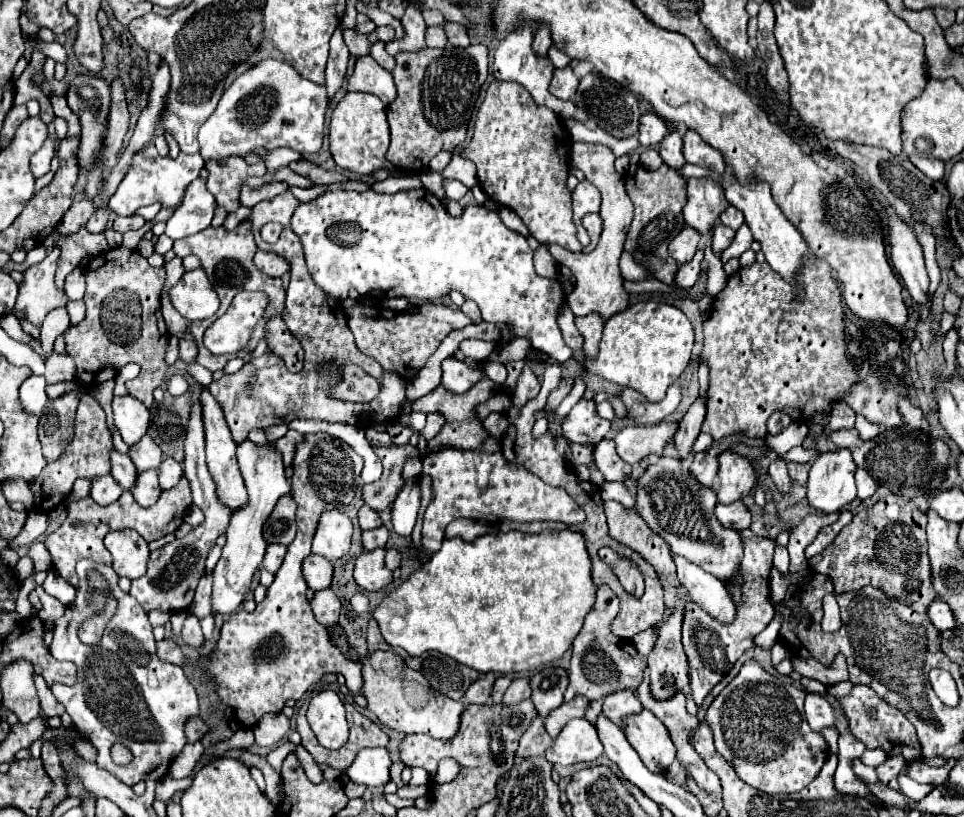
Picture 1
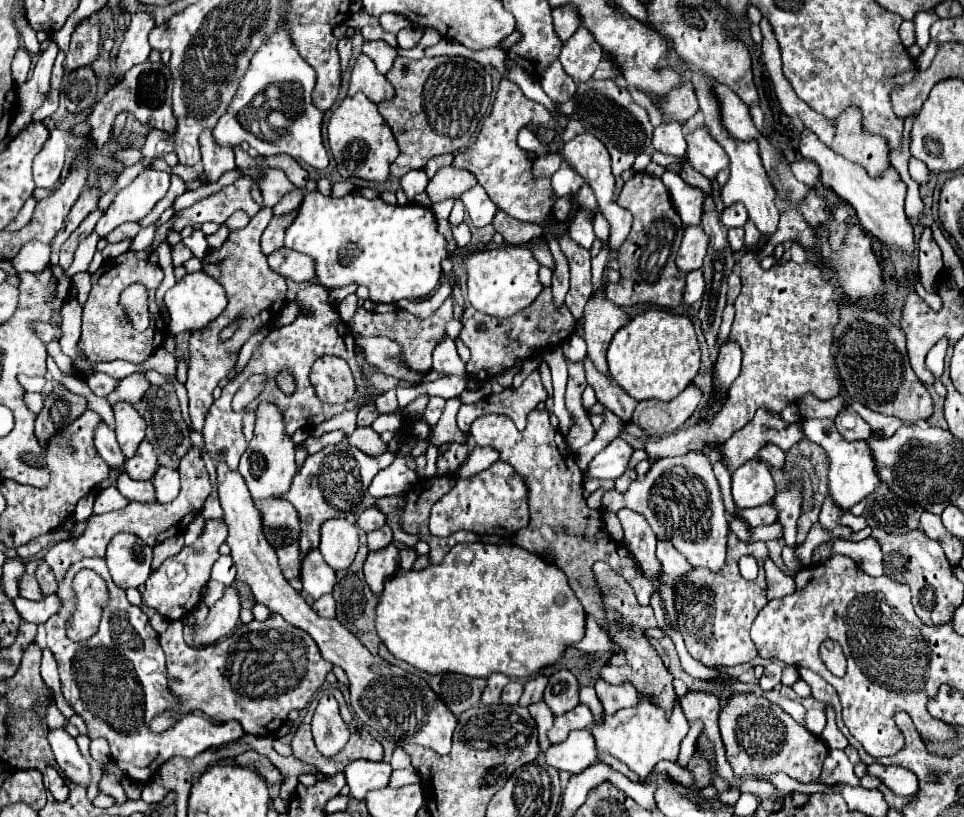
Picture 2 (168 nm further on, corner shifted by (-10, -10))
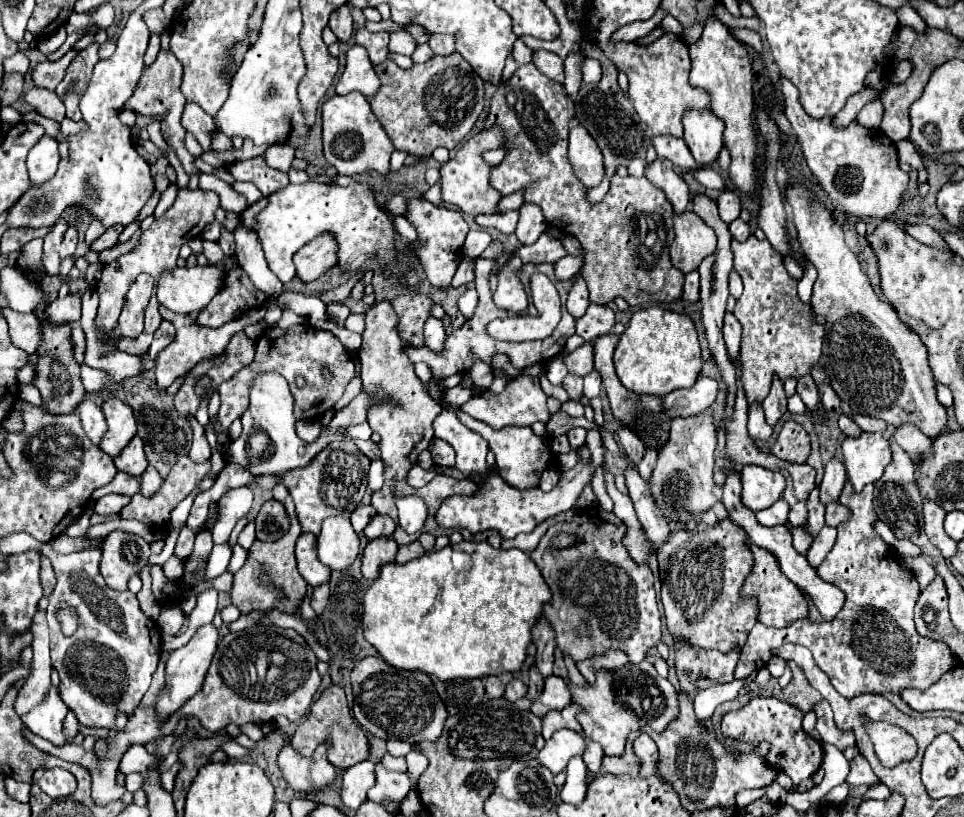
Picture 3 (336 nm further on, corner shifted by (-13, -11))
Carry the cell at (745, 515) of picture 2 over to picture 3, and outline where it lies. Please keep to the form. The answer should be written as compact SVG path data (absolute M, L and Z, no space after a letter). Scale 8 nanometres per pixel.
M777 500L773 506L761 510L757 514L757 520L763 526L777 526L777 524L787 524L787 514L789 514L787 502L785 500Z

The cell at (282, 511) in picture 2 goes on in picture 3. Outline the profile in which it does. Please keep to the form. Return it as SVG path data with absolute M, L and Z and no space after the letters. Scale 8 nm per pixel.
M269 500L261 506L257 518L257 540L263 542L275 542L289 530L289 518L285 512L285 506L277 500Z

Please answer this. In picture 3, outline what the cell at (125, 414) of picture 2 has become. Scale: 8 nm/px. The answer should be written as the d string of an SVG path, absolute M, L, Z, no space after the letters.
M115 396L107 398L101 404L101 410L107 420L107 432L105 432L103 440L99 442L99 448L103 452L107 452L109 456L117 456L137 432L137 422L135 422L133 410Z

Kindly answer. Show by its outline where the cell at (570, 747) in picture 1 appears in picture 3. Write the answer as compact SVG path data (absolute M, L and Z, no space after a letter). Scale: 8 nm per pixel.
M559 730L545 742L537 758L553 774L559 774L565 770L569 758L583 754L583 750L585 750L585 740L581 734L573 730Z

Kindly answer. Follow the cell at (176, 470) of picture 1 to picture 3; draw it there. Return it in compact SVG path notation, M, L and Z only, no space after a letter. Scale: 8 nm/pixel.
M147 466L147 470L139 478L139 484L141 484L141 490L139 492L143 496L153 496L159 490L159 486L163 484L163 478L157 474L157 470L153 466Z

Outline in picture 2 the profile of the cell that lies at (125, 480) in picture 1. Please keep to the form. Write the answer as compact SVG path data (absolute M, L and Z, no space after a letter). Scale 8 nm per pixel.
M100 423L100 425L96 427L94 443L96 443L96 449L98 449L100 457L102 457L108 465L112 465L112 467L118 471L118 475L126 473L126 471L124 471L126 457L124 457L124 453L120 451L120 445L116 443L116 435L114 435L114 431L108 429L106 423Z

